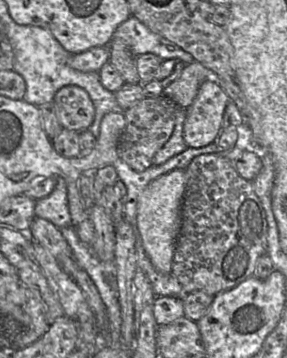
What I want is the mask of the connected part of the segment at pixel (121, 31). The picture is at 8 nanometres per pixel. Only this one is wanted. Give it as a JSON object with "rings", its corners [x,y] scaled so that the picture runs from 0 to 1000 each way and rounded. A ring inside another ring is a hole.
{"rings":[[[463,45],[404,78],[394,103],[425,109],[470,159],[523,148],[557,159],[568,170],[617,165],[648,182],[676,170],[659,148],[523,87]]]}

